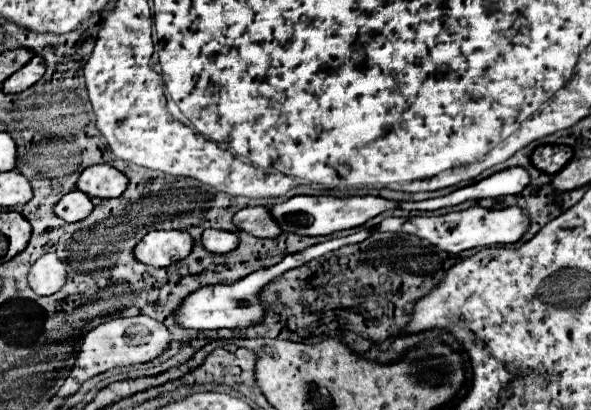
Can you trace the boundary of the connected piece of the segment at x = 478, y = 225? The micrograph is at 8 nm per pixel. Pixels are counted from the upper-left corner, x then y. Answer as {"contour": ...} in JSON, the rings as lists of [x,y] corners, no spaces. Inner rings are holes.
{"contour":[[[474,206],[462,212],[450,212],[444,216],[432,217],[387,217],[380,222],[382,232],[404,232],[414,234],[422,240],[428,240],[434,248],[446,250],[450,254],[460,254],[470,248],[484,248],[494,244],[512,244],[516,242],[528,228],[530,220],[520,208],[504,208],[504,210],[486,210],[482,206]]]}

